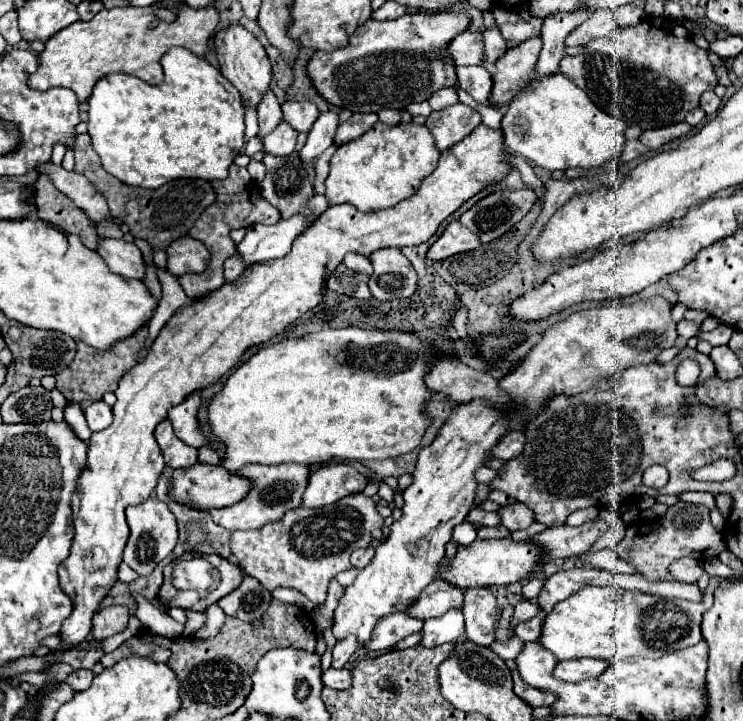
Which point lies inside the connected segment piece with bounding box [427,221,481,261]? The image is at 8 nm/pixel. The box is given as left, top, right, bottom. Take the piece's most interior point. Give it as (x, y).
(456, 238)

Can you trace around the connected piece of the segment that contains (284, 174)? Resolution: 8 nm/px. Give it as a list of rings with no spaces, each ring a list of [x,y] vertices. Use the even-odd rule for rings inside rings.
[[[267,153],[263,163],[267,167],[267,177],[261,183],[261,195],[279,209],[281,219],[289,219],[297,211],[305,209],[315,193],[309,173],[297,153],[285,159]]]

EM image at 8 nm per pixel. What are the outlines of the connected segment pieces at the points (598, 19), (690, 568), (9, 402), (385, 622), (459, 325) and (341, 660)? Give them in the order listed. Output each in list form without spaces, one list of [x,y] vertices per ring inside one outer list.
[[[595,11],[583,25],[579,25],[567,37],[567,47],[587,45],[591,39],[599,39],[599,37],[611,35],[613,29],[617,29],[615,13],[613,11]]]
[[[679,559],[669,565],[669,575],[675,581],[683,583],[697,583],[699,575],[703,573],[703,563],[697,563],[697,559]]]
[[[25,387],[11,393],[1,405],[3,423],[43,423],[51,421],[51,395],[43,387]]]
[[[407,611],[387,615],[385,619],[381,619],[381,623],[377,623],[377,627],[373,631],[373,639],[367,645],[367,649],[369,651],[389,649],[399,639],[403,639],[407,635],[413,635],[413,633],[419,633],[421,625],[423,625],[423,621],[417,619],[417,617],[411,617]]]
[[[462,307],[453,318],[452,325],[456,329],[457,336],[460,338],[469,337],[465,322],[467,321],[467,309]]]
[[[347,637],[345,641],[339,641],[335,647],[333,647],[333,667],[345,667],[345,663],[349,661],[349,657],[357,651],[357,641],[351,637]]]

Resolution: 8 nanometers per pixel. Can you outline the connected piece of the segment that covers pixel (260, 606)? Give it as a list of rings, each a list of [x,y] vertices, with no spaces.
[[[245,577],[241,587],[223,597],[217,605],[229,615],[241,621],[253,621],[261,617],[271,603],[271,593],[261,587],[261,583],[253,577]]]

